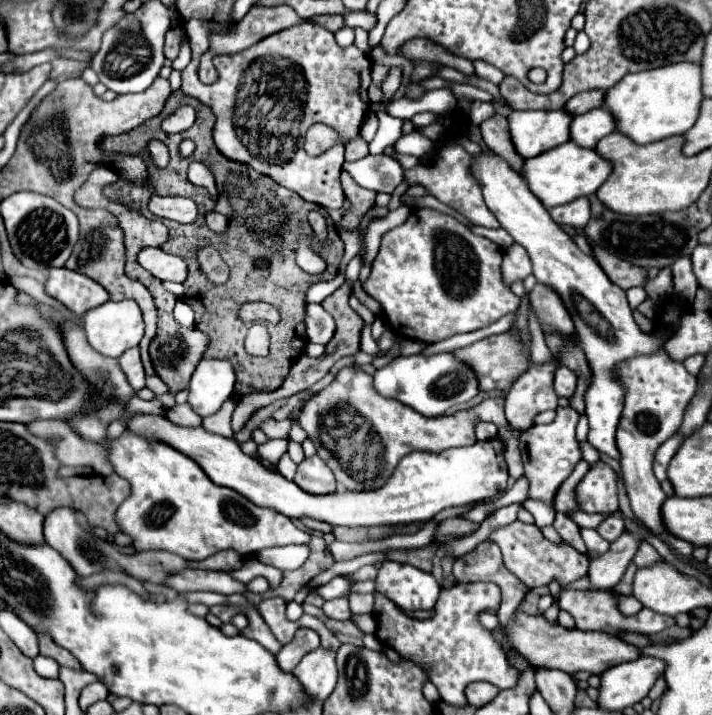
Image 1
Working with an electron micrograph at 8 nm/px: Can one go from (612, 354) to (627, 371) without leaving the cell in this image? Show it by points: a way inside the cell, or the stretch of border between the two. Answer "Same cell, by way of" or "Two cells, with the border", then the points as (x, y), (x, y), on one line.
Two cells, with the border (620, 451), (617, 447), (616, 432), (623, 412), (625, 396), (622, 385), (615, 377), (616, 366), (627, 359), (656, 353), (659, 349), (664, 348)

